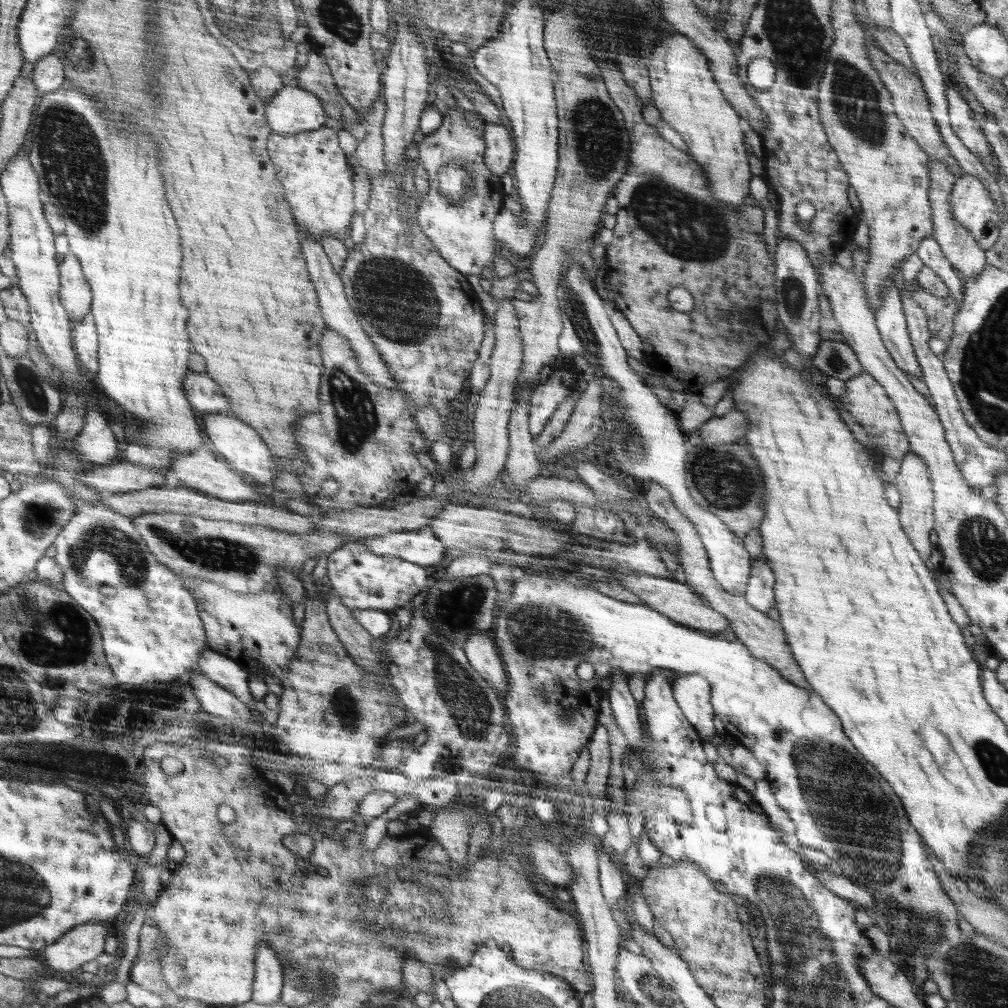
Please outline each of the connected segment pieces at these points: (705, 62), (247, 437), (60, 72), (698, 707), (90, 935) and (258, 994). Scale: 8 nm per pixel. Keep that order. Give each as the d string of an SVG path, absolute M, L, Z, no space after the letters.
M673 31L660 36L656 46L648 58L647 69L652 98L661 119L680 134L690 156L705 169L708 191L714 192L720 202L738 210L750 195L750 180L753 178L740 118L715 80L710 61L694 41Z
M226 412L224 414L202 414L201 416L206 438L215 447L219 456L226 458L242 475L249 480L256 480L260 486L265 487L265 484L275 480L276 474L279 473L278 466L272 460L268 446L262 442L262 438L258 436L254 428L250 428L238 416Z
M55 52L36 64L34 76L41 98L69 85L66 76L66 66L64 66L64 62L58 58L58 54Z
M698 673L677 676L672 681L672 692L676 702L688 722L702 740L717 737L714 720L714 710L710 700L710 684L704 676Z
M106 922L74 927L45 950L46 963L58 971L76 971L106 952L106 937L113 933Z
M260 942L255 954L255 984L254 994L250 996L256 1004L274 1004L280 1002L283 988L283 966L272 945Z

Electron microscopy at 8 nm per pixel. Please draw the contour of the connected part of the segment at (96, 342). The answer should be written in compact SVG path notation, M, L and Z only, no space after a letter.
M90 312L78 326L74 326L75 349L79 359L94 373L98 374L100 364L100 339L96 317Z

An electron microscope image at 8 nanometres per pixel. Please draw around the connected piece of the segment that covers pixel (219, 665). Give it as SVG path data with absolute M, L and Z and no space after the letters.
M210 647L206 649L198 662L202 672L220 686L234 692L242 702L252 706L253 697L248 687L249 672L242 668L236 660L220 654Z

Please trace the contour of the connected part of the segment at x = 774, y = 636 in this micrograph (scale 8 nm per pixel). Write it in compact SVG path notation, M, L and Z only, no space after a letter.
M648 482L642 486L646 504L656 516L666 521L668 527L672 527L678 533L679 552L678 564L682 566L686 582L692 590L705 599L711 608L723 614L728 621L731 622L731 628L736 637L747 645L748 650L762 661L766 661L771 668L781 673L792 684L799 685L800 688L807 689L812 692L812 685L808 684L803 670L800 669L798 662L795 660L794 654L791 652L791 645L787 643L787 633L783 630L779 620L772 620L767 614L755 610L750 604L747 604L744 597L733 596L732 593L726 592L719 581L715 579L714 573L711 571L710 558L707 556L706 546L700 537L696 526L678 508L675 501L672 500L672 494L668 492L668 488L664 488L662 484L656 482Z

